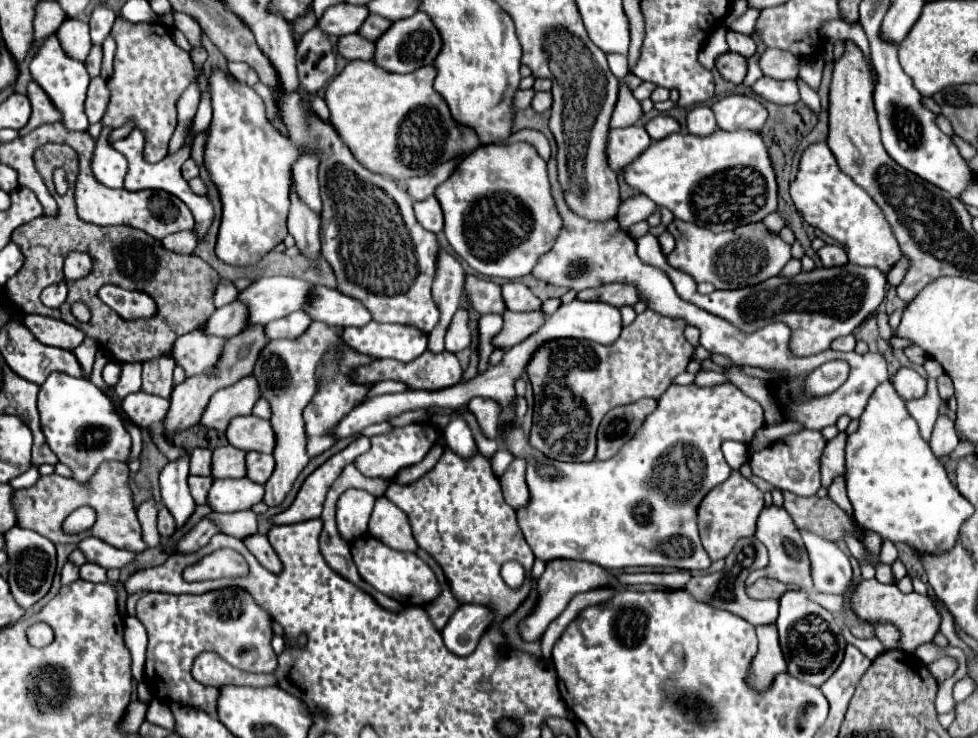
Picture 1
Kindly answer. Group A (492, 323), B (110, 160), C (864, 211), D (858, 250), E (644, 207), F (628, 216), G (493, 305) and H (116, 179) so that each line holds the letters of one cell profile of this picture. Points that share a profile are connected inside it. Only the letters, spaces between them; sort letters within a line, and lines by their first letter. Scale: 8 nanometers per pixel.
A
B H
C D
E F
G

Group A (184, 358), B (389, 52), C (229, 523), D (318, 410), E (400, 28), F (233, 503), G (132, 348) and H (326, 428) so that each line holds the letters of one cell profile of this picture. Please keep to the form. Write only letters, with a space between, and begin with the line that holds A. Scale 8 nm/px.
A
B E
C
D H
F
G

